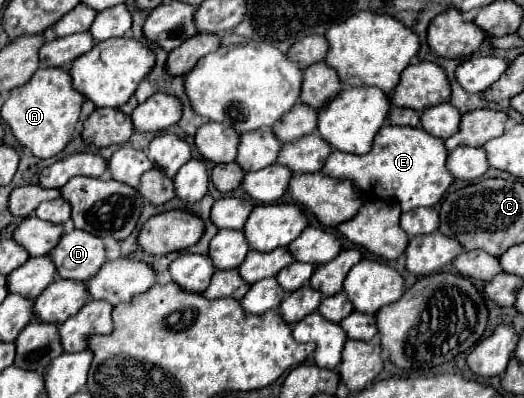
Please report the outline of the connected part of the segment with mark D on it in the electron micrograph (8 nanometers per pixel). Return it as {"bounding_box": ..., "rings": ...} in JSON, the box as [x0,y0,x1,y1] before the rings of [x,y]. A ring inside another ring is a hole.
{"bounding_box":[48,228,106,282],"rings":[[[74,228],[58,240],[48,258],[54,262],[60,278],[86,282],[106,262],[106,250],[100,238]]]}

